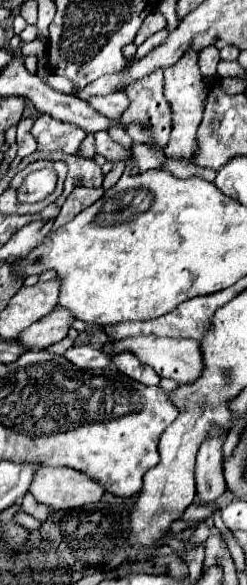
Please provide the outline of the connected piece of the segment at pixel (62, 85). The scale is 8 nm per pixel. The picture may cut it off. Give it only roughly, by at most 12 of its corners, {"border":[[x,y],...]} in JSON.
{"border":[[48,73],[46,83],[58,91],[66,91],[72,95],[74,85],[70,79]]}

